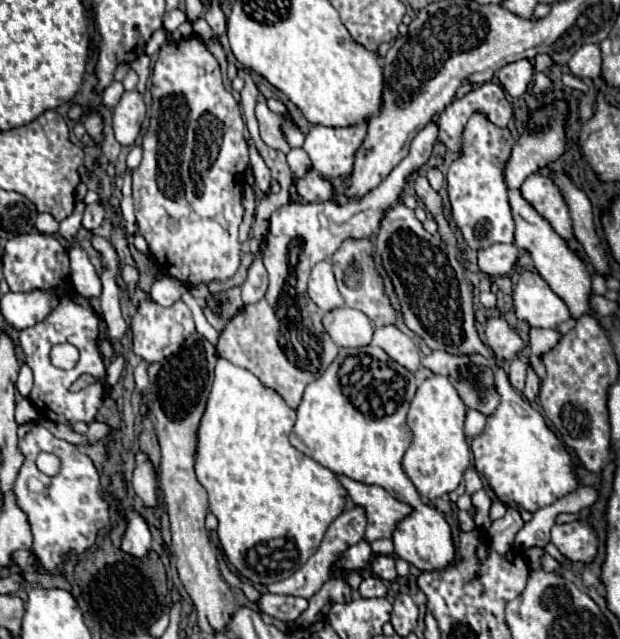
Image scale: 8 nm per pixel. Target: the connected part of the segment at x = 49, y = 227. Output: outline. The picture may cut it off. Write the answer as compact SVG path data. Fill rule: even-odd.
M39 214L35 226L41 234L57 234L57 230L59 230L59 222L51 214Z

